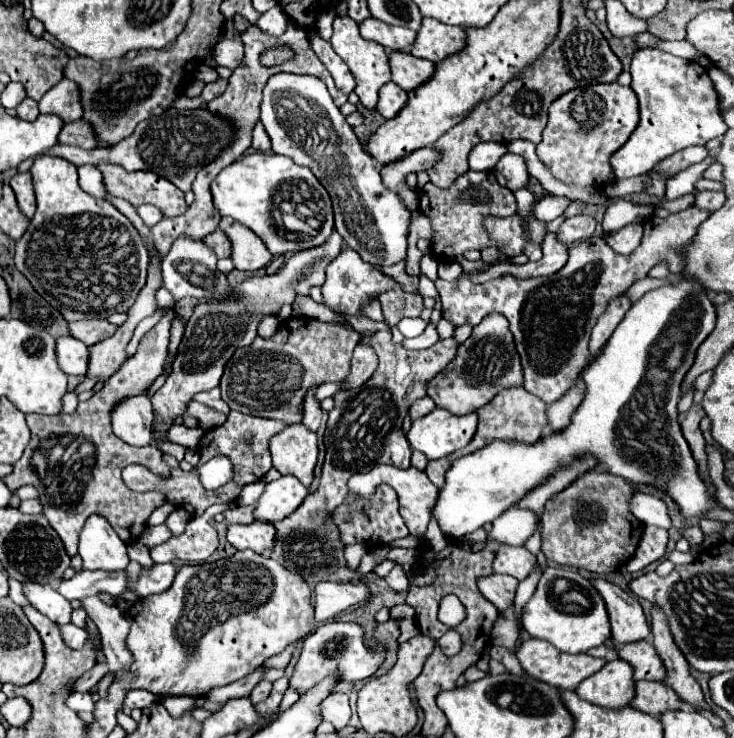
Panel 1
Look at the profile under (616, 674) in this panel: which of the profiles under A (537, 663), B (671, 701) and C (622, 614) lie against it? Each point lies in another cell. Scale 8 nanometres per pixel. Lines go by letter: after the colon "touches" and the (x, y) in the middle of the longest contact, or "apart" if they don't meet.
A: touches (589, 676)
B: touches (634, 693)
C: apart

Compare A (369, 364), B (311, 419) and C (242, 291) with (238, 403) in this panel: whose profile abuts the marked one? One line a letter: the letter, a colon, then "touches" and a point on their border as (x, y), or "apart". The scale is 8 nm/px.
A: touches (349, 362)
B: touches (303, 403)
C: touches (232, 355)

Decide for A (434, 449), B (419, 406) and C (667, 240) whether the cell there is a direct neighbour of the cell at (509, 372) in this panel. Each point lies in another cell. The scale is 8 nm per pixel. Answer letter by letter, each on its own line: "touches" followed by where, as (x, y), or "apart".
A: touches (454, 413)
B: touches (432, 399)
C: touches (512, 336)

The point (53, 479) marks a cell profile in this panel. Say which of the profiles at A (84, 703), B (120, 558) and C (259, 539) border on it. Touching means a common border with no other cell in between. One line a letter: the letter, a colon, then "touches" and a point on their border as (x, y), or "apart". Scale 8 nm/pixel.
A: apart
B: touches (109, 525)
C: apart

